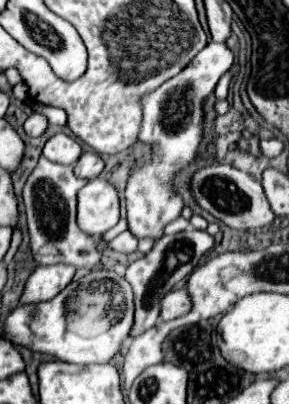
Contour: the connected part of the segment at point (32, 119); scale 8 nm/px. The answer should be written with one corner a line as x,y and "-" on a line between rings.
36,113
36,115
30,115
26,121
24,121
24,131
30,135
30,137
40,137
48,127
48,121
44,115

